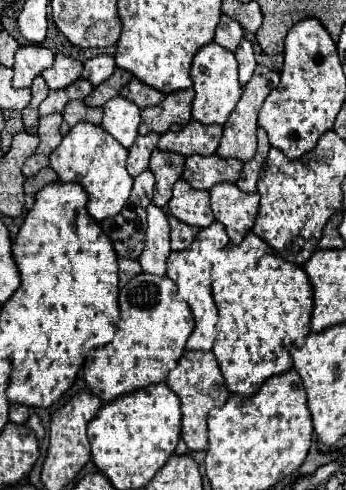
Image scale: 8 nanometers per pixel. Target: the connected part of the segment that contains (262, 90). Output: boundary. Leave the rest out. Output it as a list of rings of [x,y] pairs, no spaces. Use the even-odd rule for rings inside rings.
[[[258,65],[252,79],[244,85],[242,89],[242,97],[236,105],[236,109],[230,113],[228,121],[224,123],[224,133],[222,133],[222,139],[220,139],[220,145],[218,145],[218,151],[216,155],[220,157],[236,157],[240,161],[250,161],[254,157],[254,151],[256,151],[256,115],[264,103],[264,99],[268,97],[268,93],[272,89],[276,89],[280,83],[280,75],[264,65]]]

